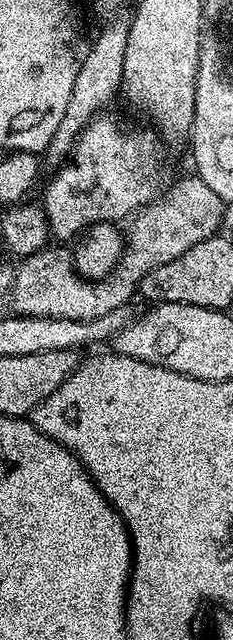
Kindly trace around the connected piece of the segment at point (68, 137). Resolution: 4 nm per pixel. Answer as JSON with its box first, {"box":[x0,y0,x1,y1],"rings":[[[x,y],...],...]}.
{"box":[43,26,128,169],"rings":[[[128,26],[105,27],[101,36],[92,40],[91,49],[83,61],[83,69],[79,71],[79,78],[75,81],[75,93],[71,95],[71,102],[67,105],[67,113],[63,121],[59,121],[59,129],[55,129],[55,137],[44,149],[43,159],[50,163],[53,169],[61,166],[72,156],[73,147],[77,144],[77,138],[85,131],[85,126],[98,118],[101,111],[113,98],[118,98],[122,90],[125,78],[123,77],[123,57],[127,53]]]}

